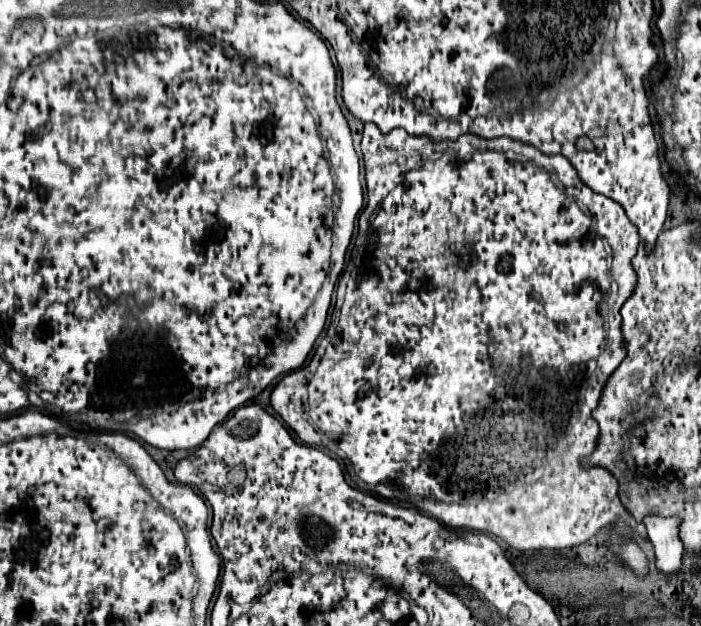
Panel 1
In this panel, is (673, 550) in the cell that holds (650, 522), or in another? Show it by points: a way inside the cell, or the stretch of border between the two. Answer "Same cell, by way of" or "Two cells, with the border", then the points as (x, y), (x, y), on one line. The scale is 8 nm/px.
Same cell, by way of (655, 532)

